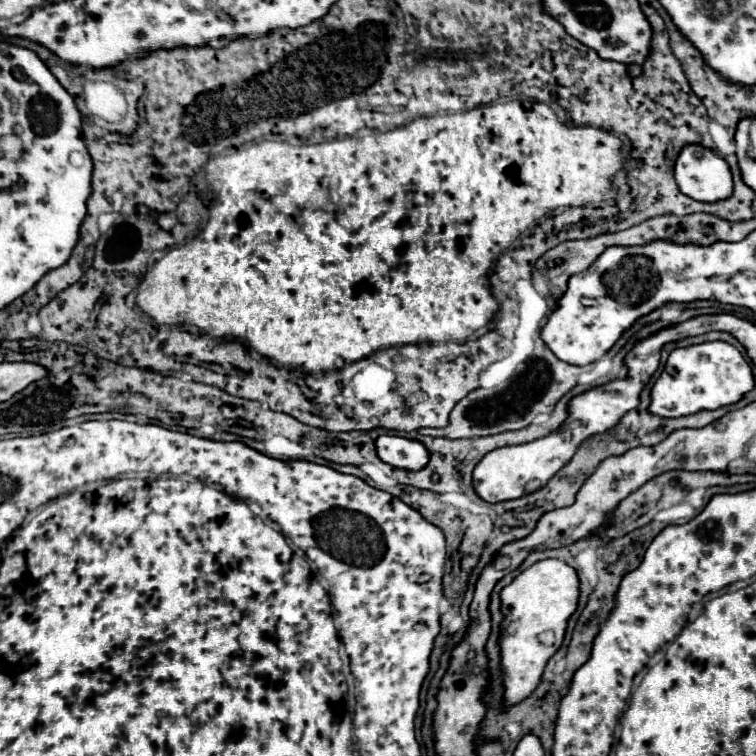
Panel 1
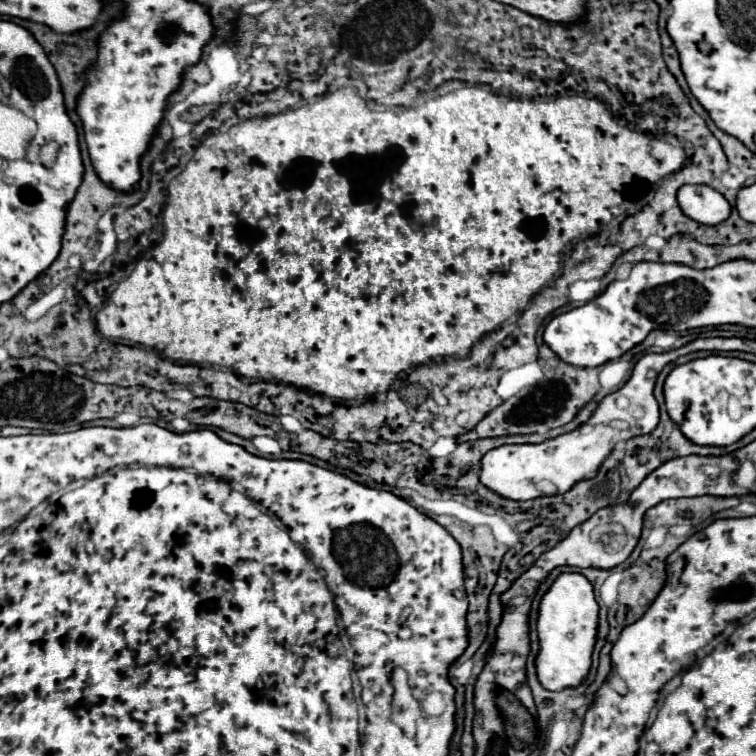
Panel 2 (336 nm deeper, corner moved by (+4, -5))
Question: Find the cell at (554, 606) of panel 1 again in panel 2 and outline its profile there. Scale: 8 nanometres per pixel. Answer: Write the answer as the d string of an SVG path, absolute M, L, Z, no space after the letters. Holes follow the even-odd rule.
M562 572L538 606L538 640L540 652L536 656L536 674L546 690L564 690L578 686L588 670L590 656L596 642L598 628L598 602L592 592L592 584L580 572Z

